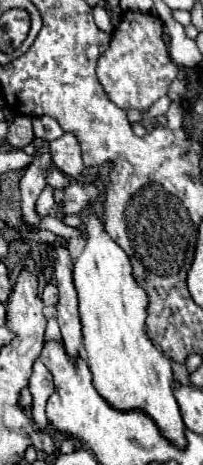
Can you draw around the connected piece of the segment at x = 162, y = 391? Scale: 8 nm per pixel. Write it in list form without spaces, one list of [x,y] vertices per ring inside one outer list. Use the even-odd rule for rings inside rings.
[[[89,216],[85,232],[87,246],[73,262],[73,282],[79,296],[83,346],[93,374],[93,386],[121,412],[147,412],[147,416],[155,420],[161,436],[167,436],[167,440],[179,444],[179,448],[187,448],[185,424],[173,396],[171,360],[155,348],[145,334],[147,294],[137,286],[127,254],[103,230],[103,220]]]

